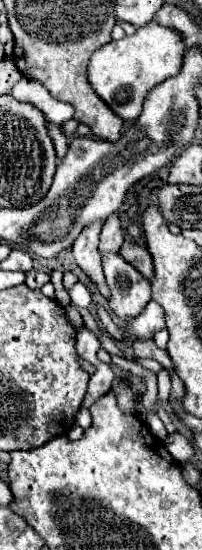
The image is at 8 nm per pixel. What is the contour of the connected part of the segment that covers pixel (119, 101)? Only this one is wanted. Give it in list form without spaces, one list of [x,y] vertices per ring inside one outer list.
[[[152,19],[144,27],[138,27],[134,35],[96,49],[88,65],[88,79],[94,91],[110,105],[114,113],[118,113],[124,121],[136,121],[142,113],[142,101],[146,93],[160,81],[180,71],[184,51],[186,45],[182,35],[178,31],[166,29]]]

